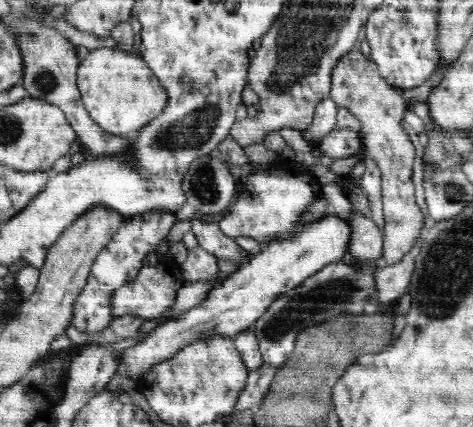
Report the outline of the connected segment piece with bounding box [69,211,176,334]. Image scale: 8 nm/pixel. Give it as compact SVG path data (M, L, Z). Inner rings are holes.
M146 211L125 219L111 242L104 247L93 262L87 282L77 294L72 304L70 324L84 334L99 334L114 322L114 292L127 286L136 278L144 264L142 260L148 252L156 248L167 238L170 228L175 224L175 216L170 211Z

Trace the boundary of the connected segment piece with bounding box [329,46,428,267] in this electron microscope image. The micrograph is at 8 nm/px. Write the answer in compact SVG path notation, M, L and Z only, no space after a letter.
M358 46L340 56L331 72L329 98L340 108L346 108L360 120L362 155L366 162L378 165L381 176L382 203L384 214L383 251L381 266L400 263L402 257L423 238L424 214L416 205L413 166L416 162L416 148L402 127L408 104L397 87L389 85L378 72L378 65L372 57L365 56Z

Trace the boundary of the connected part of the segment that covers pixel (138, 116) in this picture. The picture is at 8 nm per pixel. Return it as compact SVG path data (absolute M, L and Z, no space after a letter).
M96 48L79 62L77 87L92 121L104 131L126 138L147 127L167 106L168 94L140 56L121 49Z

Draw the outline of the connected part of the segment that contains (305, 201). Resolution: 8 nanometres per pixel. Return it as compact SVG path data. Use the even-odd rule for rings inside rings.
M286 162L284 164L284 172L274 172L274 166L270 166L268 170L260 170L258 174L252 174L242 186L242 192L239 194L237 201L229 206L228 213L218 222L220 231L226 236L236 239L237 237L250 238L262 244L272 243L279 236L287 236L288 232L296 231L302 216L312 208L312 198L316 192L316 180L310 176L308 167L298 164L294 166L294 162Z

